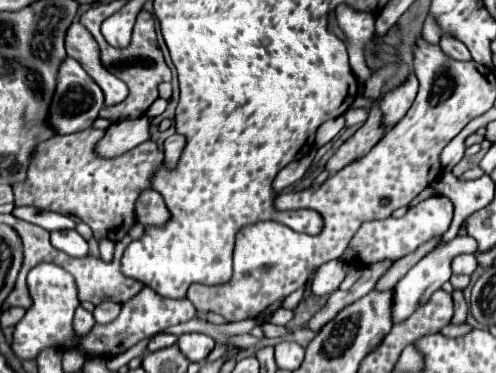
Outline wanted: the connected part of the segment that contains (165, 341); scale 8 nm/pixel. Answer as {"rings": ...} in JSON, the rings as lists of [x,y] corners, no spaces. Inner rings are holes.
{"rings":[[[156,334],[156,336],[152,336],[152,340],[148,342],[148,352],[156,352],[156,350],[160,350],[160,348],[172,346],[172,344],[176,344],[176,340],[178,340],[178,336],[174,336],[174,334]]]}

